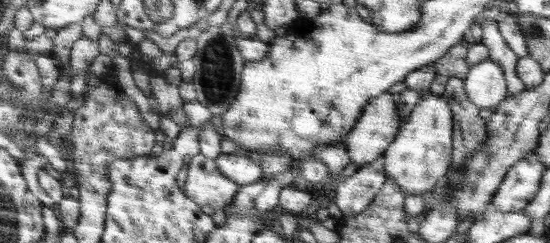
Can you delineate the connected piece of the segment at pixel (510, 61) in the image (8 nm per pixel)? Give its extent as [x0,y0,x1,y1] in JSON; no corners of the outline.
[480,18,525,95]

